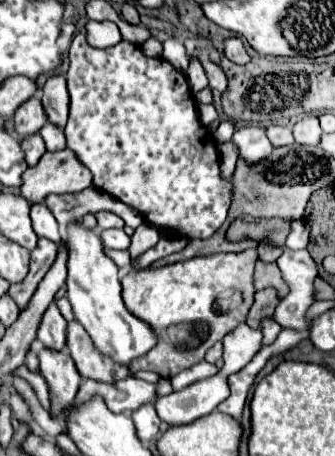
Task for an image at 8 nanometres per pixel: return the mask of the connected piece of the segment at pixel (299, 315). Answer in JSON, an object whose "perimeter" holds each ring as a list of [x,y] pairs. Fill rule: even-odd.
{"perimeter":[[[285,246],[277,266],[291,292],[279,302],[275,320],[283,328],[305,330],[311,326],[311,322],[305,320],[305,312],[313,304],[313,280],[317,278],[317,264],[307,250],[291,250]]]}

